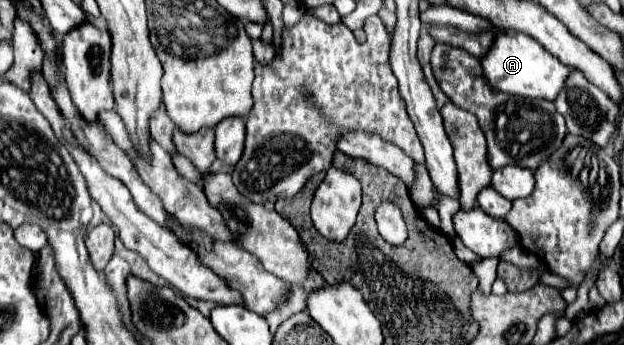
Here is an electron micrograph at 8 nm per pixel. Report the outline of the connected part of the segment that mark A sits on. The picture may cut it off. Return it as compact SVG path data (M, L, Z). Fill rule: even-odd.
M500 32L496 34L494 46L480 58L484 76L488 84L500 92L516 94L524 98L544 98L554 100L562 90L562 84L568 76L568 66L564 66L556 56L550 56L534 38L518 32Z

